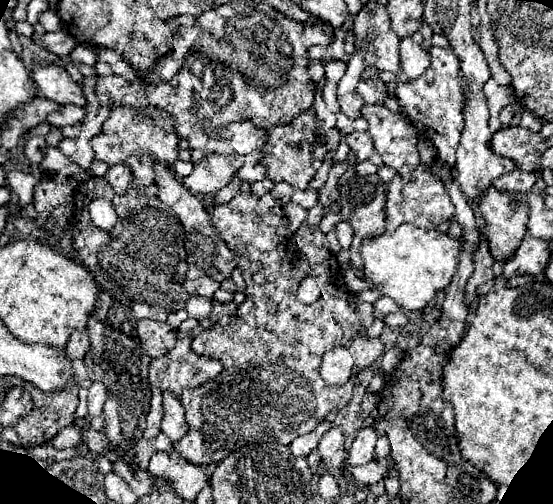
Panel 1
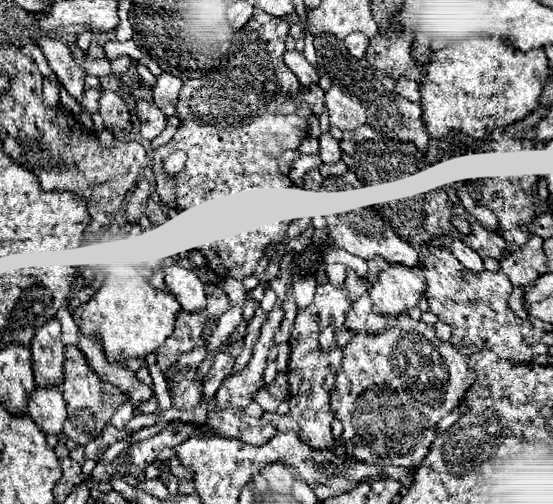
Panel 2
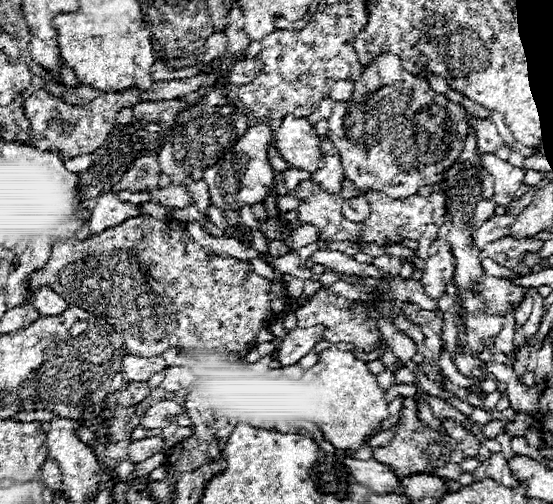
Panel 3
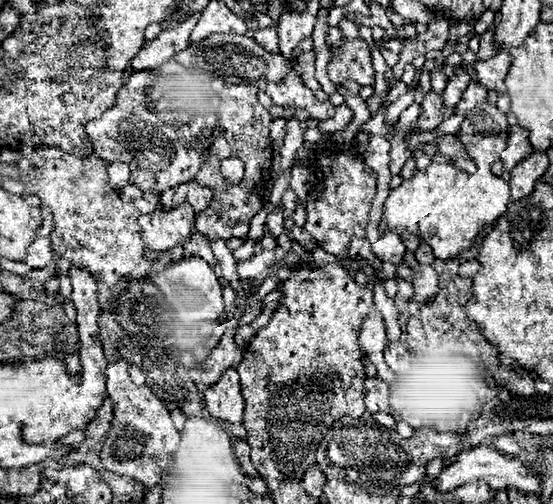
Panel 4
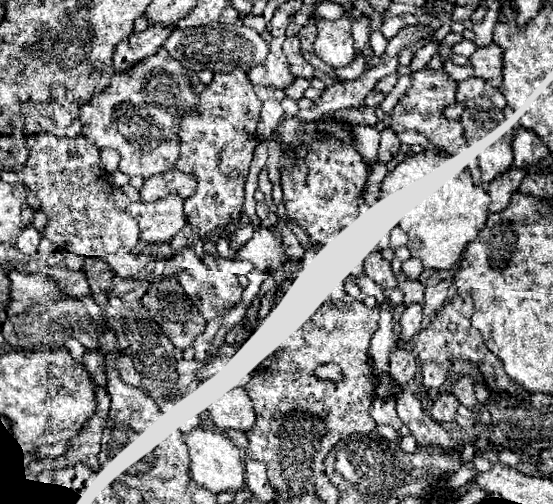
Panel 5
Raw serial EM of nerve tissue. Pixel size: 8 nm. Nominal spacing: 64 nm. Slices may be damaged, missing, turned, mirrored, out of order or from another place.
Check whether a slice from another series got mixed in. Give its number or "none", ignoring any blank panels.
none

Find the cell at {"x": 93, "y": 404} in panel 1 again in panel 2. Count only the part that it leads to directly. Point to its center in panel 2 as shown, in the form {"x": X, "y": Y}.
{"x": 356, "y": 42}

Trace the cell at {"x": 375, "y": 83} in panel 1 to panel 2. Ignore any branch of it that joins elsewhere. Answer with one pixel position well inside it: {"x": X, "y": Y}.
{"x": 280, "y": 480}

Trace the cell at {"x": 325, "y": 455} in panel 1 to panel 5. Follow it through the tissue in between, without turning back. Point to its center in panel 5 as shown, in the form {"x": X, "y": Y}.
{"x": 403, "y": 368}

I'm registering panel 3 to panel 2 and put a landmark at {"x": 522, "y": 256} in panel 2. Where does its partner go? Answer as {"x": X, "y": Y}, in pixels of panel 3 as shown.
{"x": 245, "y": 15}

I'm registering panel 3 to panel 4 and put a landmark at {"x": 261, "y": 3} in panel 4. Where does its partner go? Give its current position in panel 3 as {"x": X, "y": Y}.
{"x": 527, "y": 219}

